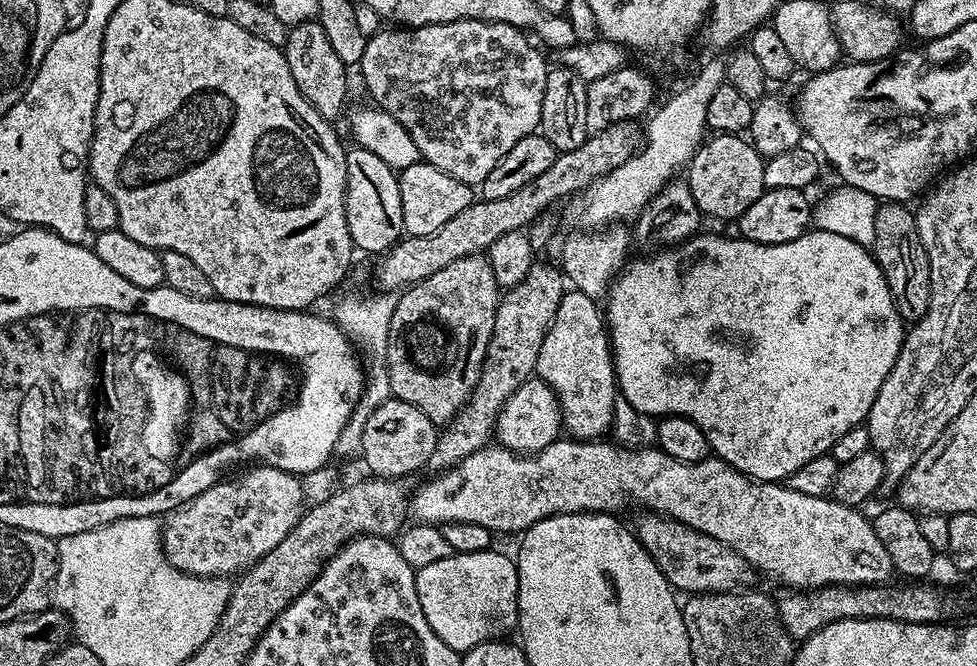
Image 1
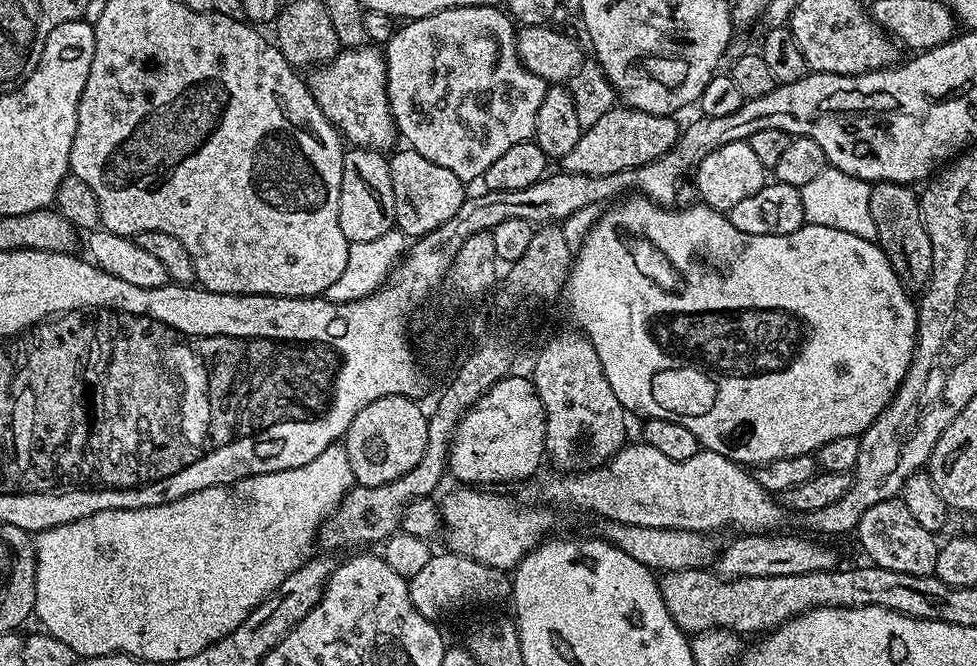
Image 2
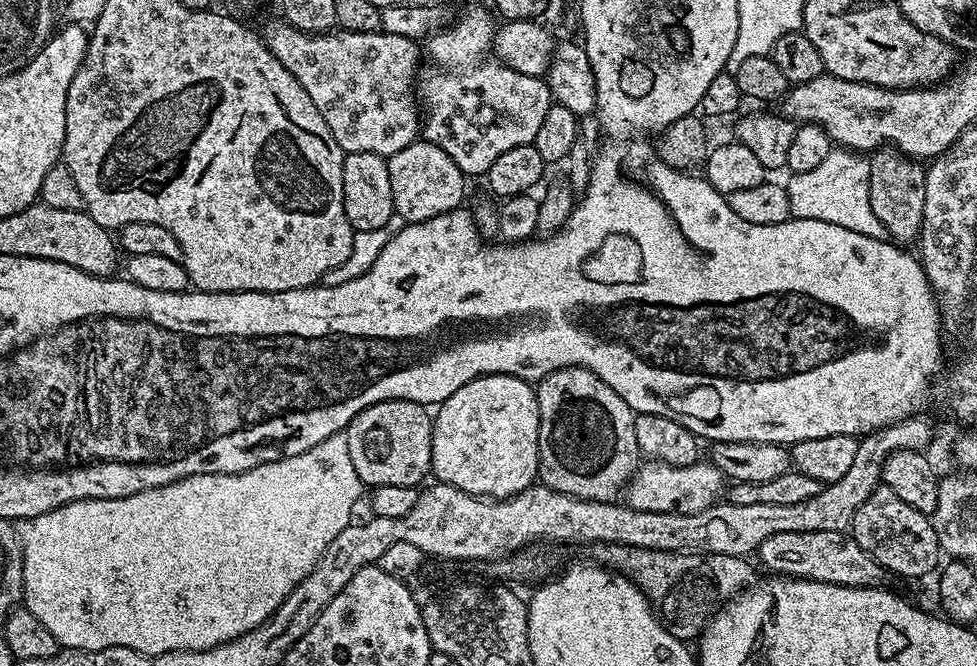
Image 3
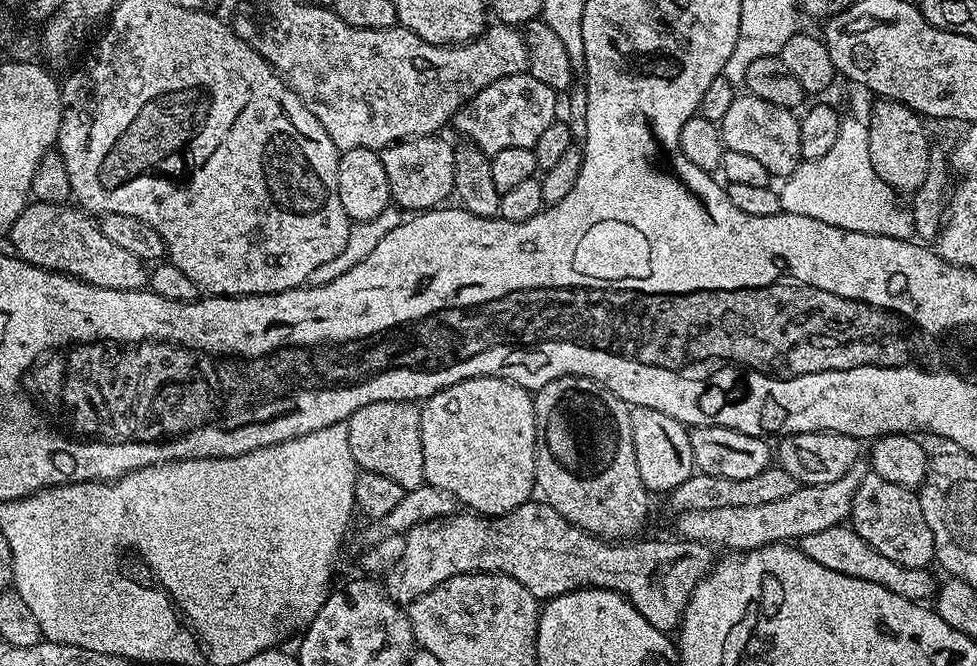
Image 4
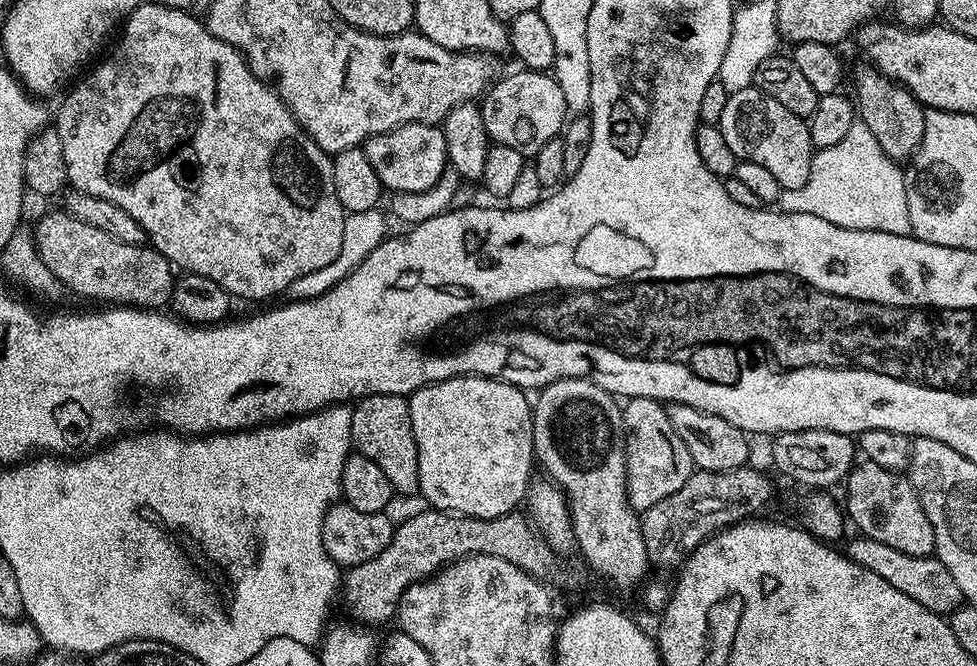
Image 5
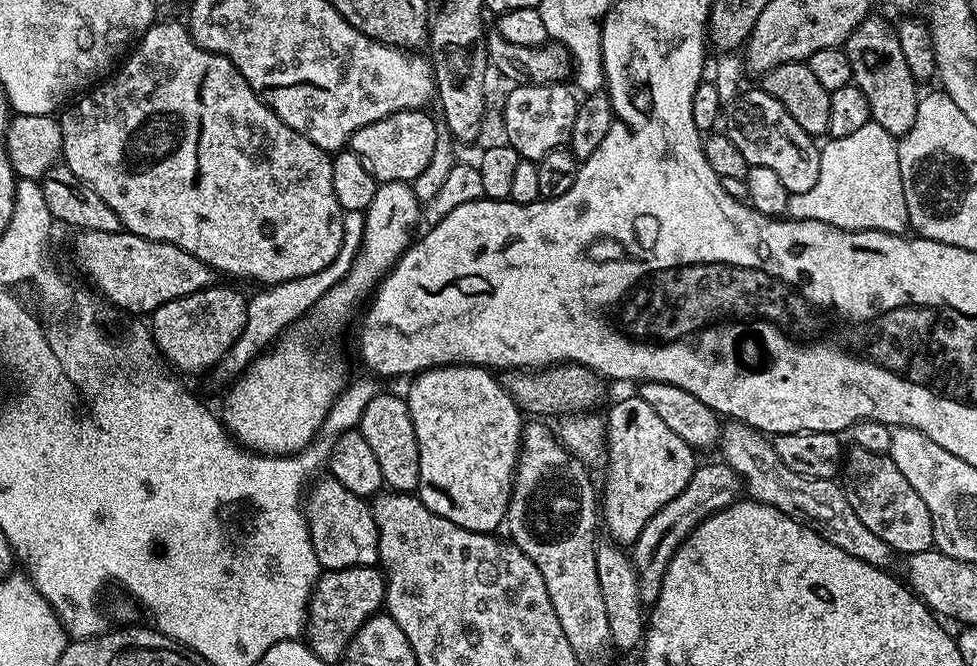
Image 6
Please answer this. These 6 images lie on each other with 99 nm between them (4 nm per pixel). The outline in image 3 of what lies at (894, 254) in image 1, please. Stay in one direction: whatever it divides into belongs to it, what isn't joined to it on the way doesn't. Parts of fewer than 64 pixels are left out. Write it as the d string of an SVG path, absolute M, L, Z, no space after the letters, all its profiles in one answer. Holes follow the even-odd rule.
M891 146L876 149L868 160L870 166L870 210L886 226L897 245L912 246L919 241L922 209L926 207L926 168L919 160L897 152Z

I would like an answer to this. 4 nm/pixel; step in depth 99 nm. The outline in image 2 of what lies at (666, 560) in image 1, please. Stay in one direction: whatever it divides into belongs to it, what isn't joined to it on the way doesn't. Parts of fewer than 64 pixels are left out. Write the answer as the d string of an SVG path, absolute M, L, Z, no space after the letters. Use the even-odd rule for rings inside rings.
M740 534L737 540L723 545L718 556L719 575L729 579L738 578L778 578L786 574L810 574L811 572L831 572L837 567L836 556L816 538L806 540L800 536L780 536L781 534Z

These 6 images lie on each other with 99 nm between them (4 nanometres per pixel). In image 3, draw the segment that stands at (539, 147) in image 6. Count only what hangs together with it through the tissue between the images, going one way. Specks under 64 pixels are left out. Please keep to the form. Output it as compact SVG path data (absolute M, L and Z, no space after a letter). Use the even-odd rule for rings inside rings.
M472 4L460 16L464 24L480 20L480 37L476 41L460 40L444 48L443 31L429 35L426 63L418 72L423 139L446 150L446 154L454 158L458 170L468 178L483 177L506 150L535 144L546 110L554 103L547 79L518 74L518 70L510 70L510 66L496 59L492 38L498 20L489 12L484 12L480 4Z

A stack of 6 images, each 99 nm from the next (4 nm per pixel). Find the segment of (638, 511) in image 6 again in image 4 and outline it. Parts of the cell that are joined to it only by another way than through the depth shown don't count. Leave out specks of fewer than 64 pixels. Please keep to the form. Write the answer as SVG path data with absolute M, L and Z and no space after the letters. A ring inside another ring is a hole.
M632 408L630 430L634 434L634 454L638 458L638 474L649 493L670 494L694 475L689 429L674 418L670 418L670 414L662 414L662 410Z

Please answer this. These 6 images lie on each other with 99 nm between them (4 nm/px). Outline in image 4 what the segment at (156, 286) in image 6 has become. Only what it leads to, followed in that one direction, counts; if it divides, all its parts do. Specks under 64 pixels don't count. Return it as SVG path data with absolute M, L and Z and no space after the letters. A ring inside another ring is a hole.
M29 203L18 214L6 237L12 243L11 251L28 264L51 272L63 272L87 284L106 290L141 291L146 284L146 264L130 250L110 242L98 227L97 221L79 207L67 204Z

